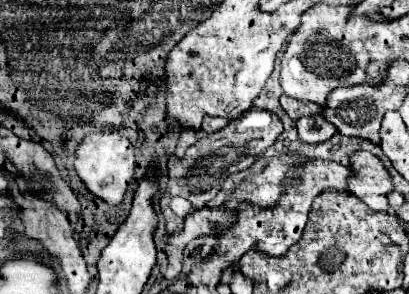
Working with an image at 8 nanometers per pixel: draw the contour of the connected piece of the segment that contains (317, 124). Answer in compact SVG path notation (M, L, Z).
M312 116L312 118L300 118L296 122L296 128L298 128L298 136L304 140L304 142L310 142L310 144L316 144L316 142L322 142L322 140L328 140L334 136L336 132L336 126L332 126L324 116Z

